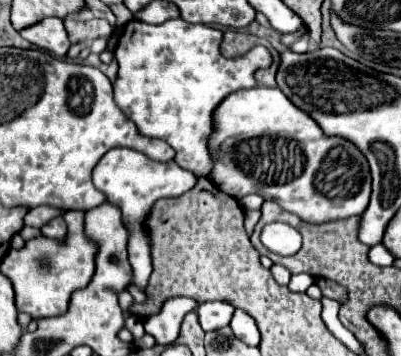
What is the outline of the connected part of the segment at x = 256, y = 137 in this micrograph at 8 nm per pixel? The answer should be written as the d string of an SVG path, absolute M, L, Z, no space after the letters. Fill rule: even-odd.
M253 87L227 95L213 111L209 151L213 157L209 177L221 191L235 199L257 193L263 199L277 201L285 211L291 211L305 223L347 219L367 209L371 195L367 159L349 141L325 137L319 125L279 89ZM317 173L321 191L315 189Z

